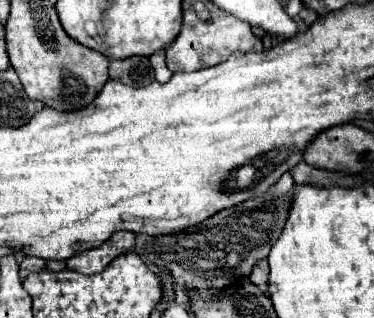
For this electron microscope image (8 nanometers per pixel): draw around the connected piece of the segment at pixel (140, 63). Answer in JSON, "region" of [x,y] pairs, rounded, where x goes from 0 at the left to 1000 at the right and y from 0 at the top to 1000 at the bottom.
{"region":[[[342,182],[342,189],[299,189],[294,195],[294,245],[321,252],[337,270],[385,270],[401,264],[412,233],[396,182]]]}

